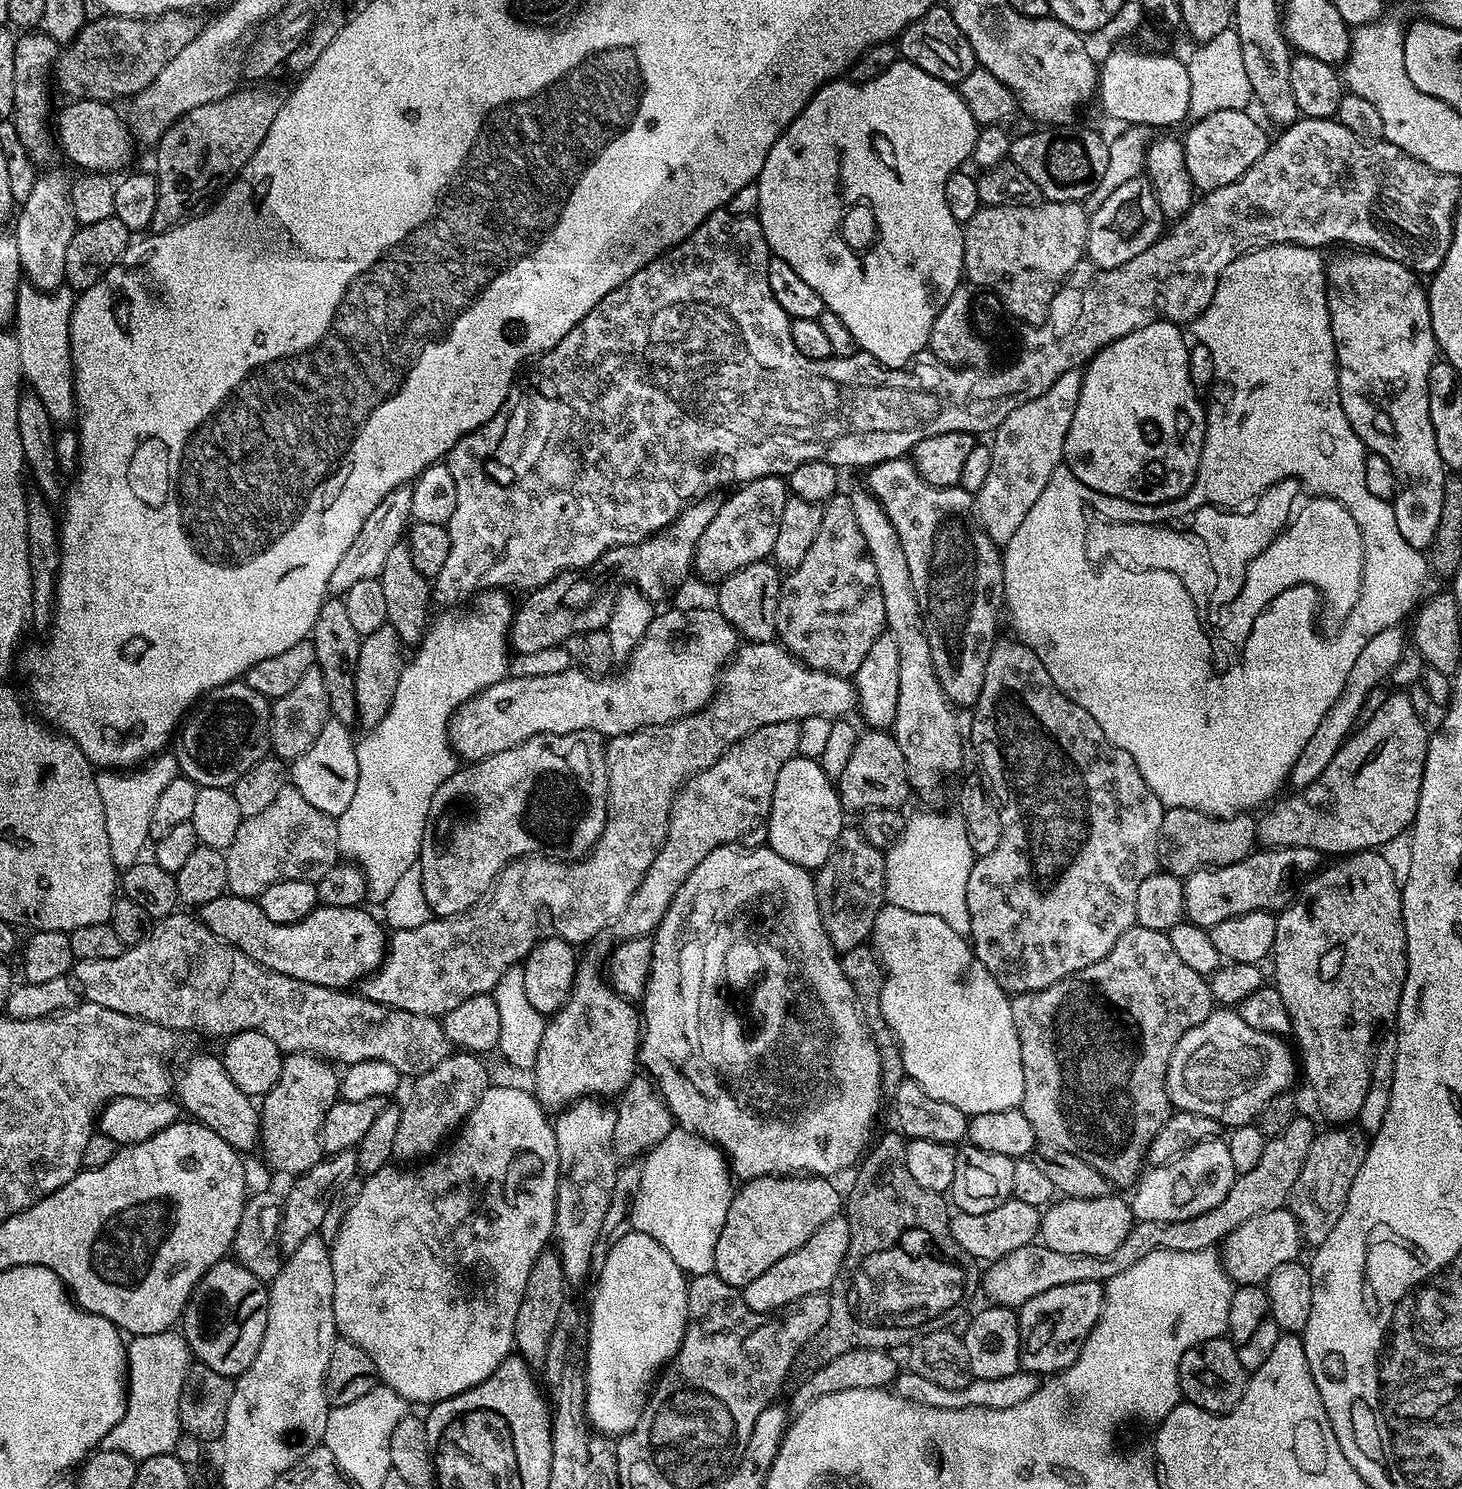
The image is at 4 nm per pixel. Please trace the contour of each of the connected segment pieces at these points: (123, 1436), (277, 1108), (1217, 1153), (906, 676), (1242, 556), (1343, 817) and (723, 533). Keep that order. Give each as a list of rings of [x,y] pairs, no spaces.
[[[176,1330],[133,1336],[127,1341],[126,1347],[128,1371],[124,1413],[118,1426],[114,1426],[114,1430],[102,1438],[100,1448],[130,1454],[130,1458],[137,1462],[158,1458],[158,1454],[173,1454],[182,1435],[178,1402],[182,1394],[182,1382],[194,1360],[192,1349]]]
[[[294,1052],[284,1056],[282,1074],[262,1100],[262,1149],[274,1171],[289,1172],[289,1177],[295,1178],[322,1159],[322,1122],[326,1110],[341,1095],[341,1077],[332,1068],[329,1061],[315,1054]]]
[[[1227,1139],[1198,1142],[1198,1146],[1186,1150],[1177,1160],[1157,1168],[1149,1167],[1139,1177],[1130,1196],[1133,1217],[1150,1222],[1178,1222],[1182,1218],[1206,1214],[1206,1210],[1214,1210],[1214,1206],[1230,1194],[1230,1186],[1237,1175],[1234,1162],[1230,1162]]]
[[[861,490],[851,493],[850,499],[854,506],[854,518],[858,518],[858,530],[862,530],[862,538],[866,538],[866,550],[878,574],[878,586],[882,586],[882,606],[886,606],[884,623],[898,645],[898,710],[894,735],[898,746],[902,746],[902,758],[906,758],[908,786],[928,803],[925,805],[940,806],[936,804],[944,800],[944,783],[951,776],[959,777],[960,767],[964,764],[964,744],[960,741],[957,709],[948,701],[938,682],[934,658],[930,654],[930,638],[926,638],[918,594],[914,594],[910,566],[902,544],[898,542],[898,532],[871,492]]]
[[[1287,476],[1260,493],[1255,503],[1247,510],[1229,510],[1224,506],[1207,504],[1197,512],[1191,513],[1190,521],[1192,520],[1193,528],[1191,531],[1207,554],[1210,566],[1216,575],[1216,584],[1212,587],[1211,603],[1213,605],[1228,604],[1237,598],[1246,580],[1247,567],[1250,566],[1250,562],[1273,544],[1276,536],[1283,532],[1289,523],[1297,507],[1296,495],[1299,492],[1302,492],[1300,481],[1294,476]]]
[[[1393,691],[1393,696],[1388,696],[1376,709],[1372,712],[1372,717],[1368,721],[1361,723],[1359,727],[1345,741],[1341,749],[1338,750],[1330,764],[1323,770],[1321,776],[1305,788],[1293,791],[1293,796],[1285,798],[1281,804],[1273,803],[1271,805],[1272,812],[1268,812],[1264,816],[1264,821],[1261,819],[1258,824],[1258,836],[1261,841],[1265,840],[1265,845],[1273,848],[1313,848],[1321,854],[1328,852],[1336,852],[1332,854],[1351,854],[1354,852],[1367,852],[1369,850],[1383,849],[1383,844],[1388,844],[1391,840],[1396,840],[1400,835],[1407,833],[1411,829],[1418,810],[1418,798],[1422,790],[1422,774],[1424,773],[1424,763],[1426,762],[1426,754],[1428,753],[1428,737],[1429,729],[1424,729],[1426,724],[1425,717],[1419,716],[1414,711],[1414,702],[1410,702],[1410,698],[1403,691]]]
[[[783,476],[749,480],[732,494],[728,501],[725,499],[721,503],[718,514],[714,514],[714,522],[702,530],[702,538],[698,538],[696,543],[692,566],[695,575],[704,580],[719,582],[754,562],[768,560],[778,539],[778,526],[782,526],[782,510],[786,510],[786,502],[790,499]]]

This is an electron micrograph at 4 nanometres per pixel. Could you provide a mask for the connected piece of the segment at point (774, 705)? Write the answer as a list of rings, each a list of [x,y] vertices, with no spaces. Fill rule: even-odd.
[[[745,643],[724,669],[716,695],[702,711],[685,720],[676,720],[657,728],[643,728],[640,732],[614,736],[607,741],[608,817],[598,842],[587,855],[568,863],[544,854],[521,856],[501,870],[491,892],[473,908],[459,912],[456,916],[431,918],[413,929],[393,931],[386,944],[384,961],[362,981],[362,995],[388,1008],[443,1018],[468,998],[491,993],[506,970],[517,967],[527,958],[538,939],[536,915],[540,908],[556,916],[552,920],[556,927],[553,928],[555,935],[561,936],[569,944],[581,946],[587,940],[594,939],[608,923],[609,927],[619,920],[624,904],[630,902],[646,870],[650,870],[668,833],[668,811],[672,808],[672,797],[680,793],[680,787],[691,776],[697,776],[718,762],[718,758],[722,758],[730,746],[762,726],[791,720],[799,722],[811,716],[844,718],[855,713],[857,708],[856,690],[851,679],[808,668],[779,643]]]

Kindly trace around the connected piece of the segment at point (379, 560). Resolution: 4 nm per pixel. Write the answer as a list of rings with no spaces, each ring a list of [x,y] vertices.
[[[411,487],[395,488],[390,490],[390,494],[386,494],[386,498],[382,498],[382,502],[378,502],[378,506],[374,506],[374,510],[370,513],[370,518],[366,518],[362,530],[358,530],[358,538],[354,538],[350,550],[346,550],[346,554],[342,554],[342,562],[338,562],[334,574],[330,574],[329,593],[345,594],[350,590],[350,586],[356,585],[357,582],[379,577],[382,566],[386,566],[386,558],[390,555],[390,550],[394,550],[394,546],[402,543],[410,527],[411,497]]]

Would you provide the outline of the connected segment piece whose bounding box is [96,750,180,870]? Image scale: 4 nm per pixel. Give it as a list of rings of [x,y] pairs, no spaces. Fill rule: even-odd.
[[[165,750],[155,753],[144,765],[134,769],[103,769],[96,775],[98,794],[106,815],[106,834],[110,839],[110,854],[117,869],[123,870],[137,863],[141,850],[149,841],[151,815],[159,795],[166,790],[167,783],[179,775],[175,753]]]

